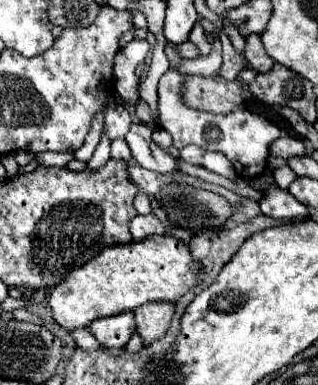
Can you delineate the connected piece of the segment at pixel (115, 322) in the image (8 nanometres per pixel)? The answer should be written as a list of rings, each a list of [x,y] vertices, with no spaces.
[[[118,313],[118,317],[102,317],[94,321],[88,329],[102,347],[122,349],[136,329],[134,313]]]

